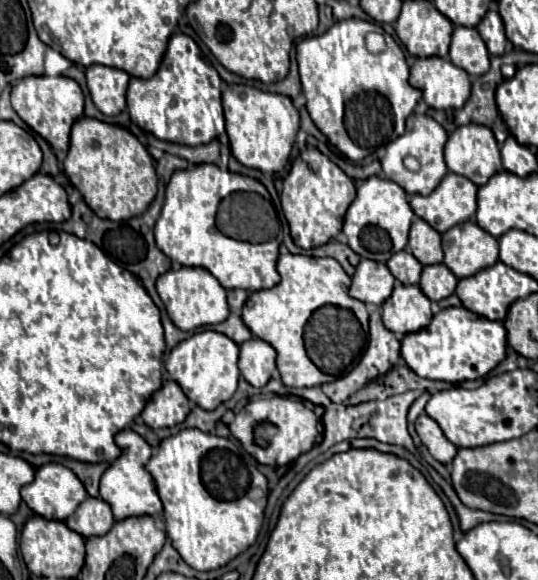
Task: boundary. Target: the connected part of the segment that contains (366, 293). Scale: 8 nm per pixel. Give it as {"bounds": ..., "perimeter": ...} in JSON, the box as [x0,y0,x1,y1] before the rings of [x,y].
{"bounds":[351,260,395,306],"perimeter":[[[361,260],[351,284],[351,296],[365,302],[381,306],[393,292],[395,278],[383,262]]]}

